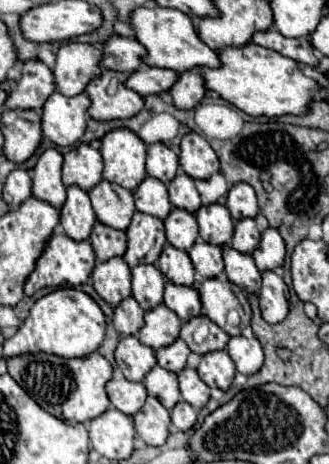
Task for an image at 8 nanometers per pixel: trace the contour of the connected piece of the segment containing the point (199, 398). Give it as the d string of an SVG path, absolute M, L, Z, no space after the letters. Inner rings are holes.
M185 368L179 374L179 388L181 388L183 400L197 410L201 410L209 402L209 386L191 368Z

